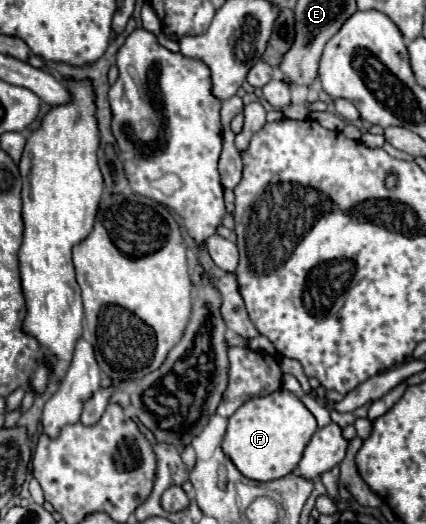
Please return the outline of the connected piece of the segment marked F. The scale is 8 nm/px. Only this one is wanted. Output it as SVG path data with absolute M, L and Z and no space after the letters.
M280 389L272 395L250 399L228 419L222 449L244 477L254 481L274 481L296 469L300 455L316 429L316 419L302 401L294 393Z

